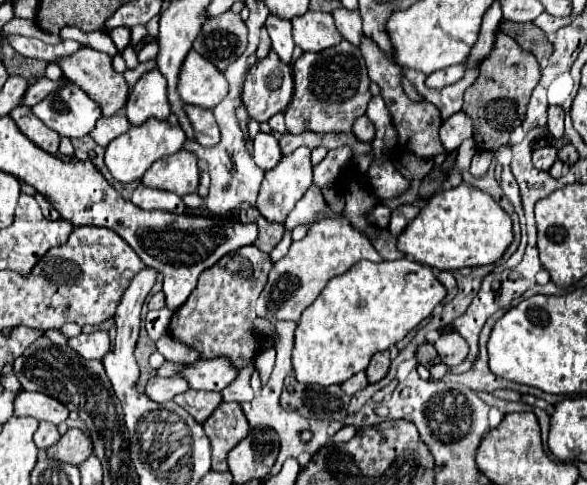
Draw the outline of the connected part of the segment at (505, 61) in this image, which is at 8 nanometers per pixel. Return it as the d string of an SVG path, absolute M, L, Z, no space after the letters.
M498 32L496 46L480 66L480 76L464 92L464 112L474 120L474 142L478 150L498 150L508 144L510 134L524 122L532 90L540 80L540 66L534 54L522 50L514 38Z

